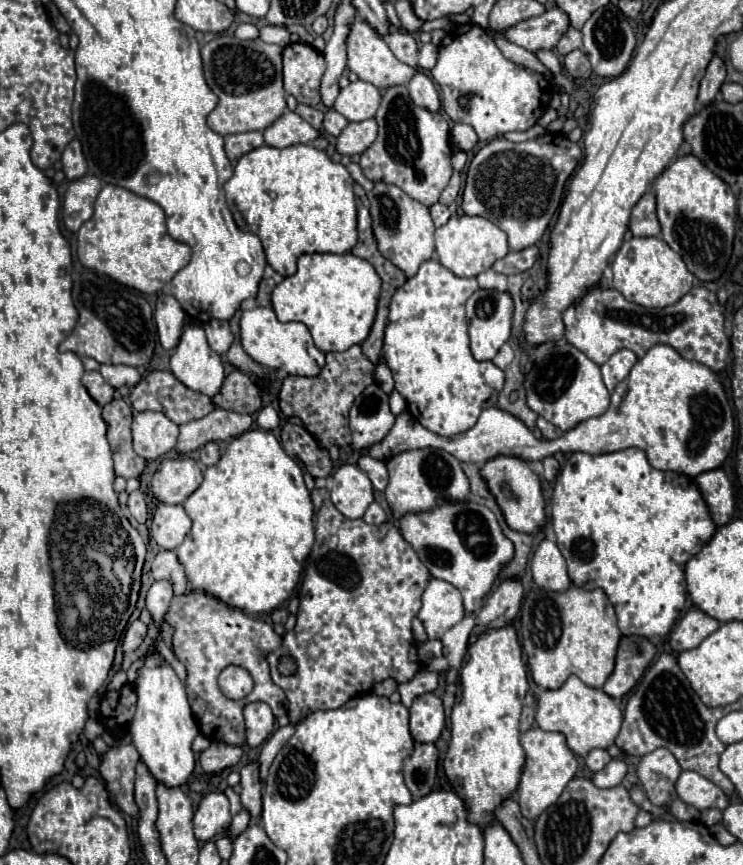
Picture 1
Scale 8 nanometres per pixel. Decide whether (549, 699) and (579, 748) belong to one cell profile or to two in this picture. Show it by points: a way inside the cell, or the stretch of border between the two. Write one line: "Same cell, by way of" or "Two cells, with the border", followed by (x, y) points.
Same cell, by way of (565, 702), (583, 741)

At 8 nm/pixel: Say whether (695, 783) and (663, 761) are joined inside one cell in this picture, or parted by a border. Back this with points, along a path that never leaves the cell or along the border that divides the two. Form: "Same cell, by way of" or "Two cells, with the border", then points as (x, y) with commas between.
Two cells, with the border (682, 770), (674, 785), (675, 794), (679, 800), (682, 800), (685, 804), (695, 806), (700, 811)

